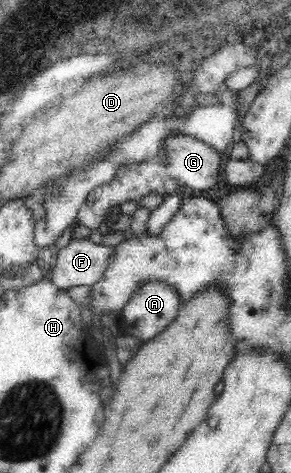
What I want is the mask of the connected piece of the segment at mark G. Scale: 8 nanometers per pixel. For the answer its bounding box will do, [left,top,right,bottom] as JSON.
[161,134,221,194]

